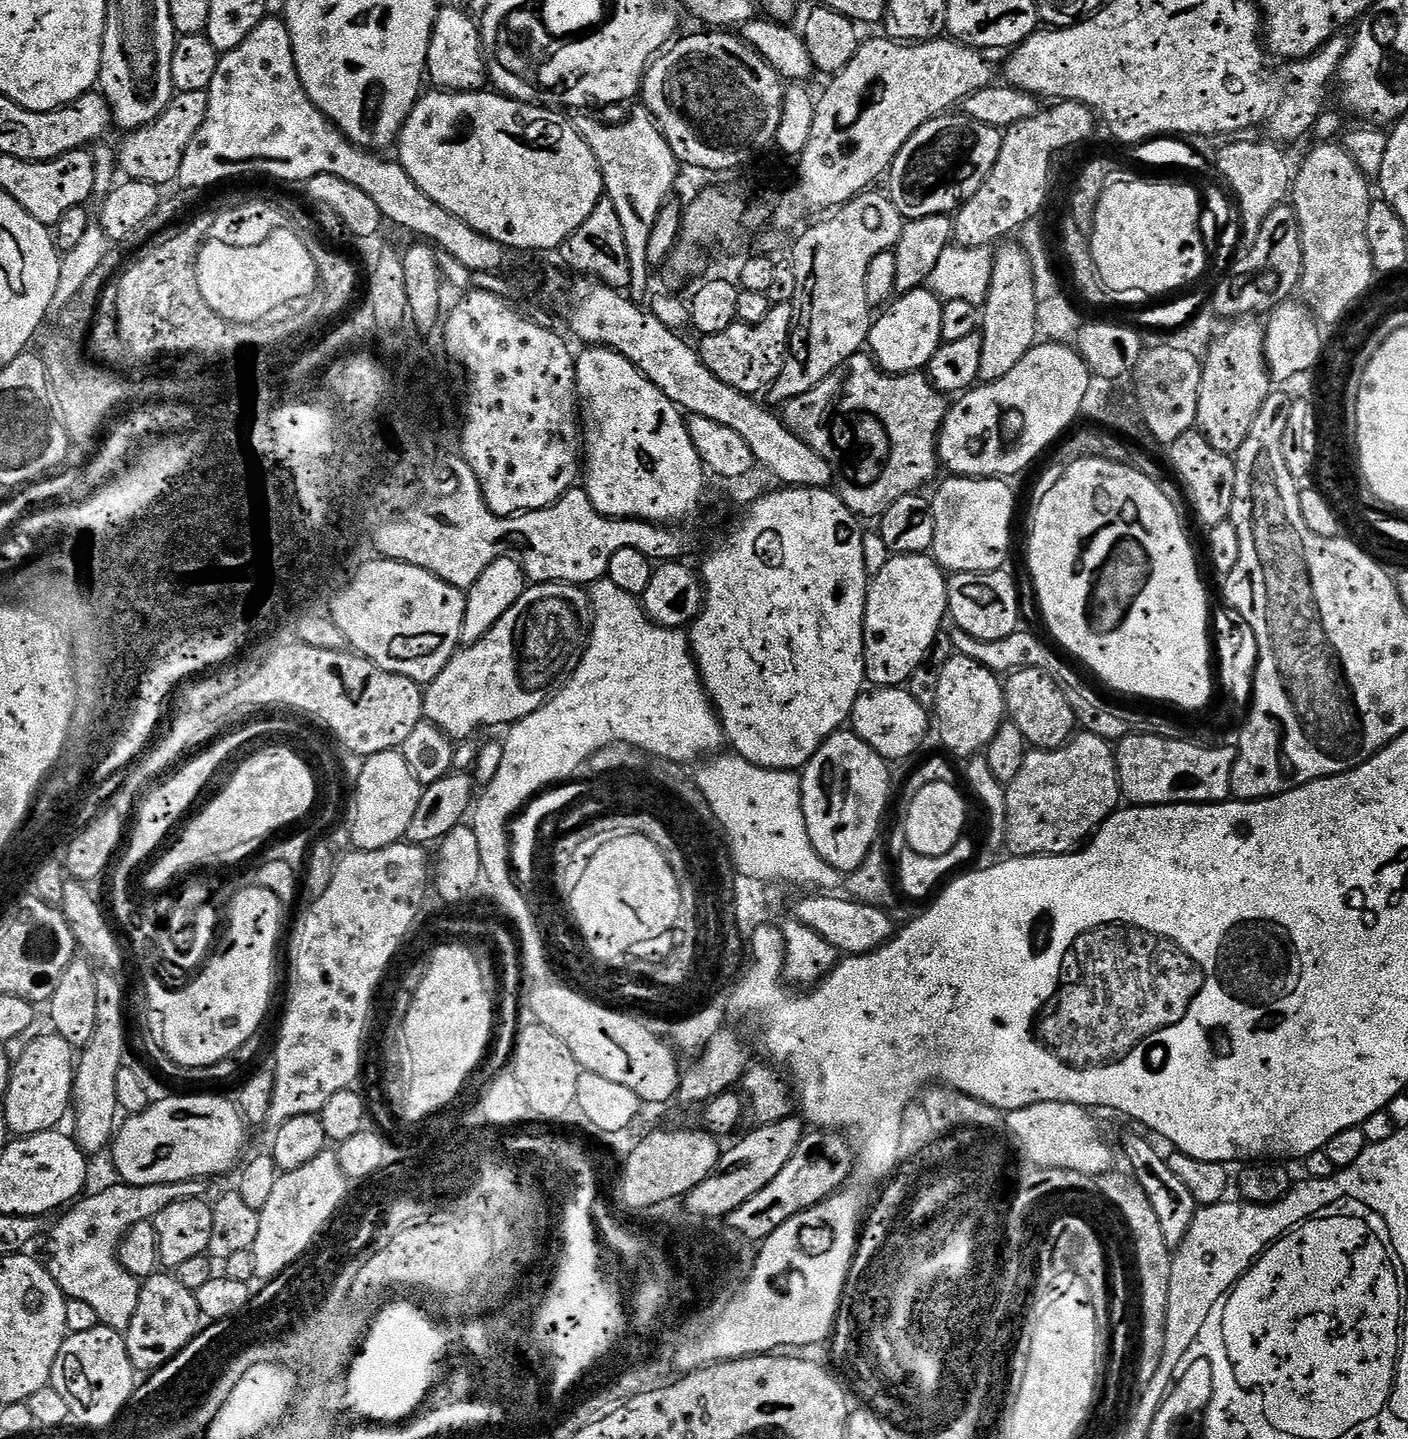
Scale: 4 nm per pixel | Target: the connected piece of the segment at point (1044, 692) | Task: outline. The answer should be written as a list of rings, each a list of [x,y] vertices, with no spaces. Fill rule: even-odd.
[[[1023,668],[1003,681],[1006,716],[1022,732],[1027,743],[1036,750],[1062,748],[1071,741],[1078,725],[1076,715],[1062,690],[1042,670]]]

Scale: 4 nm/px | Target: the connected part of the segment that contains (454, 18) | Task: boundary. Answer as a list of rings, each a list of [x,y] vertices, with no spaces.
[[[441,7],[436,14],[432,27],[432,37],[428,43],[428,66],[426,76],[433,80],[437,89],[446,92],[479,92],[489,83],[488,65],[484,58],[484,44],[480,40],[480,26],[475,19],[471,20],[460,8]]]

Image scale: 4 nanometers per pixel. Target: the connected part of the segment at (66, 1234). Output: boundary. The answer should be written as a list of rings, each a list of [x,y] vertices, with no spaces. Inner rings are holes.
[[[183,1180],[177,1184],[154,1186],[115,1183],[101,1192],[94,1193],[93,1196],[85,1195],[77,1199],[53,1228],[51,1225],[46,1236],[46,1267],[67,1299],[87,1302],[93,1310],[98,1310],[98,1318],[103,1327],[123,1334],[128,1331],[130,1318],[134,1318],[134,1310],[138,1310],[141,1281],[131,1276],[122,1266],[120,1239],[135,1224],[143,1220],[152,1220],[174,1202],[201,1199],[205,1195],[205,1181]]]

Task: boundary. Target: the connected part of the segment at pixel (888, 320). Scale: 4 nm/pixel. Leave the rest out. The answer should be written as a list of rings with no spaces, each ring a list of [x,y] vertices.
[[[922,287],[897,295],[887,305],[888,312],[881,316],[879,313],[873,319],[866,348],[883,372],[901,376],[907,372],[927,369],[930,358],[934,358],[942,343],[943,309],[940,297],[927,287]]]

